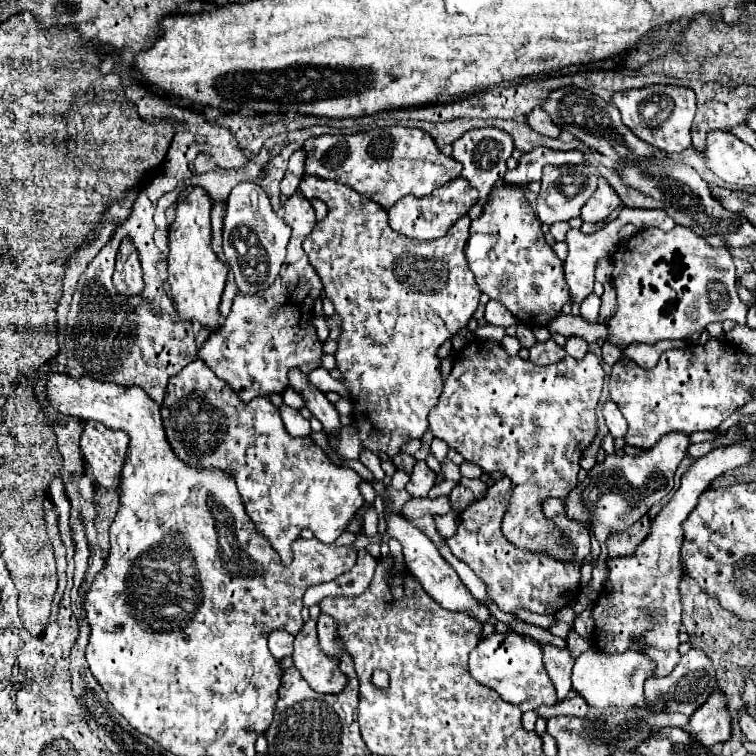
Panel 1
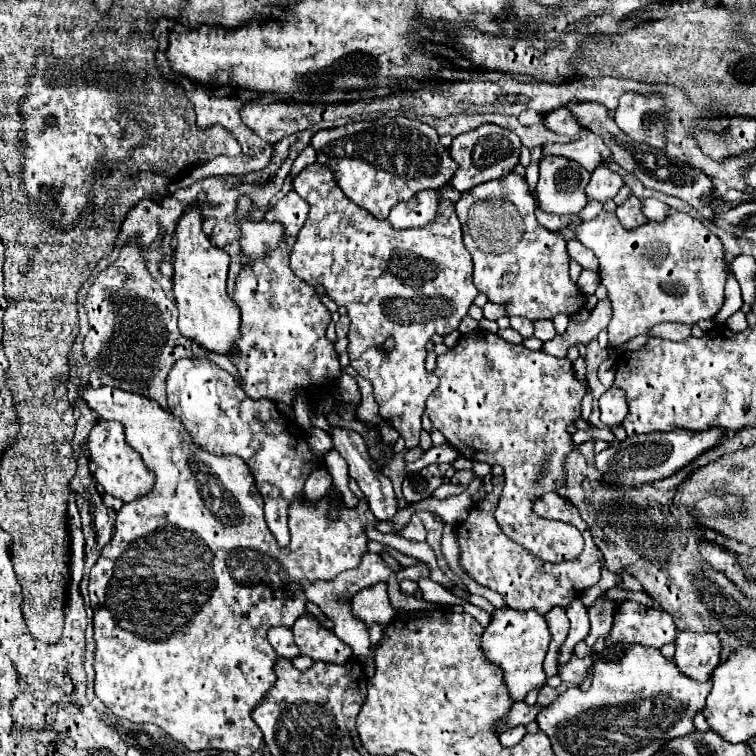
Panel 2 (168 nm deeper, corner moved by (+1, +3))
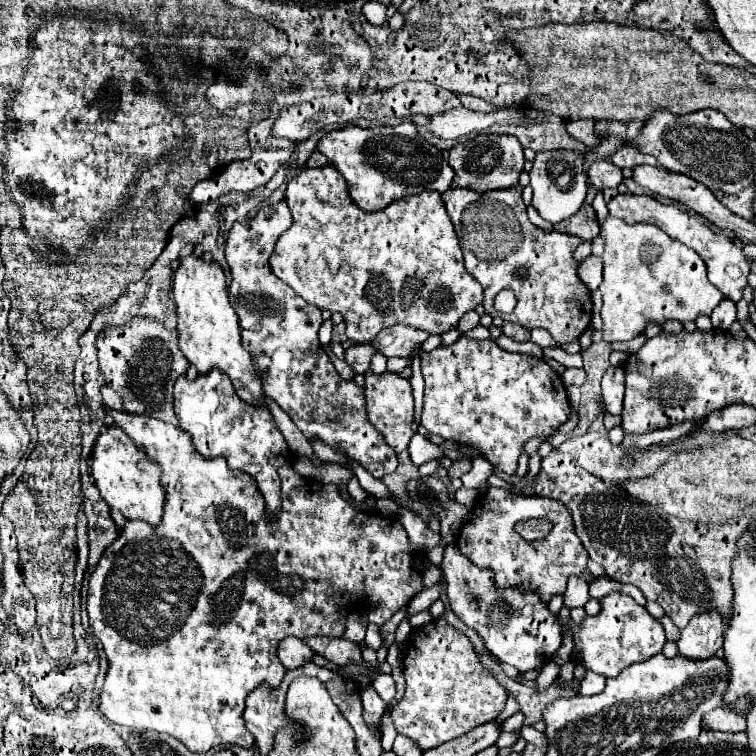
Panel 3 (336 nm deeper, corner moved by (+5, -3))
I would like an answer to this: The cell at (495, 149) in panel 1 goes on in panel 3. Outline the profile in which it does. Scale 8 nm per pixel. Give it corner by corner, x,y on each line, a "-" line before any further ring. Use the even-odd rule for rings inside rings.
481,134
453,146
449,150
449,166
455,172
451,182
453,188
469,188
475,192
505,190
505,188
517,186
519,174
523,170
523,148
515,136

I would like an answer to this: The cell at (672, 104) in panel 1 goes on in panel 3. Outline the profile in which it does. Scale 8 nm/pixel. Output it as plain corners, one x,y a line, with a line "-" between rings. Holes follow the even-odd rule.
621,146
617,152
615,152
615,156
611,158
611,162
615,164
615,166
619,166
619,168
635,168
635,166
639,166
639,164
651,164
651,166
659,166
657,164
657,158
653,158
653,156
645,156
645,154
641,154
639,150
633,150
633,146

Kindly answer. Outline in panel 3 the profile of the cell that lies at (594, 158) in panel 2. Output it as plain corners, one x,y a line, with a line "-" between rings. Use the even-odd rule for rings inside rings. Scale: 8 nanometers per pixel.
597,120
595,130
603,136
603,140
601,140
601,144
597,148
593,148
591,154
587,154
585,168
589,166
589,162
593,162
593,158
607,158
619,146
623,146
627,126
629,126
629,122
621,122
621,120

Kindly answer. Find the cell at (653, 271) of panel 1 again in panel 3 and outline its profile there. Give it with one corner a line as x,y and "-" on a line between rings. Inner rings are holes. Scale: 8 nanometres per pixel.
609,216
601,224
601,236
605,238
605,270
599,290
603,294
601,320
605,342
629,342
651,320
659,324
667,320
695,322
699,312
709,316
723,300
723,294
707,280
705,264
697,258
697,252
671,240
657,226
627,224

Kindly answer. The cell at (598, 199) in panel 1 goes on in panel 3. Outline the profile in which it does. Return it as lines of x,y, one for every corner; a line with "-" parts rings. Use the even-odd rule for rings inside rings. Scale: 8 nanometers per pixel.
601,158
601,160
595,160
591,166
589,166
589,180
591,184
599,186
601,190
603,188
617,188
623,180
621,176
621,168
617,168
609,158

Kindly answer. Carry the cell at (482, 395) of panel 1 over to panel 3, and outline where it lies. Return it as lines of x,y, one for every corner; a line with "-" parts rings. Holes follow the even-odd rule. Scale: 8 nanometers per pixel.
463,336
451,346
421,352
421,374
425,380
421,426
445,440
475,446
507,476
515,474
523,444
533,436
551,436
571,412
559,374
543,358
501,350
493,340
479,342
-
453,390
459,392
459,400
451,396
-
473,390
481,394
475,398

